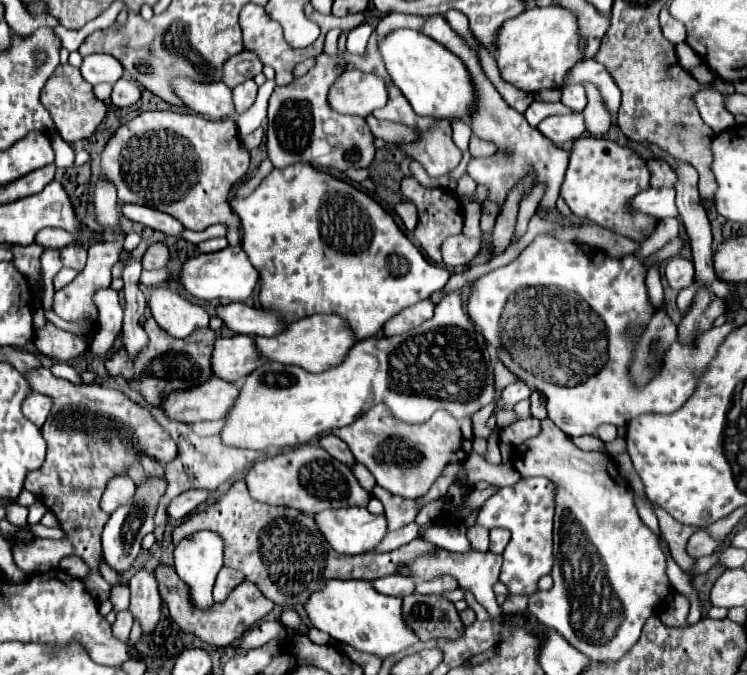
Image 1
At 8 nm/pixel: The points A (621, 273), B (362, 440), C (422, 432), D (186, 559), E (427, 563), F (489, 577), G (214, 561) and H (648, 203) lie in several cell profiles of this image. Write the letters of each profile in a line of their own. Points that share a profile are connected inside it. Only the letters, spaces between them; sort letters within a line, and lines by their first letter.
A
B C
D G
E F
H

